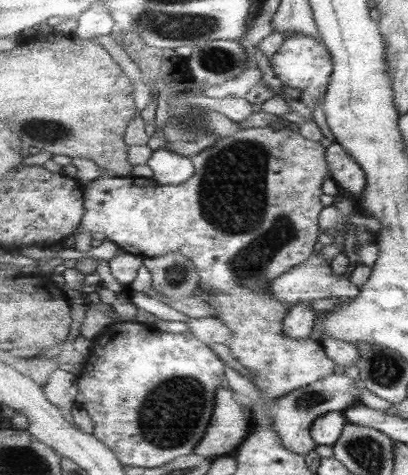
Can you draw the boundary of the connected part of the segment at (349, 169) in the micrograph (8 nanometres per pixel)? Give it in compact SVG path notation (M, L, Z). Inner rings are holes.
M336 142L326 149L326 159L329 162L331 180L338 193L344 190L353 198L361 200L368 185L367 174L361 169L361 165Z

